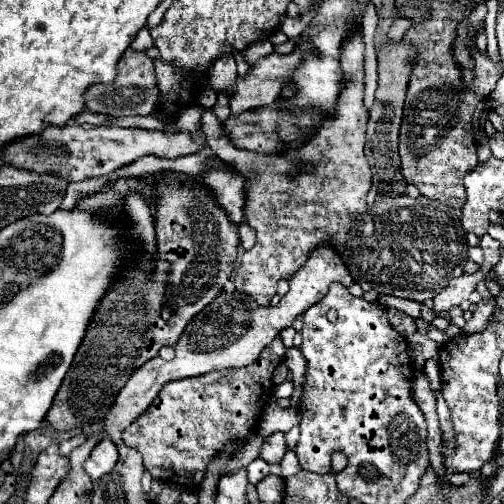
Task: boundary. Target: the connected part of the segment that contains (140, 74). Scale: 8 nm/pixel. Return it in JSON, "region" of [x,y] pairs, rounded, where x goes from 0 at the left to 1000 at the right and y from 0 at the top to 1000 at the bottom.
{"region":[[[254,95],[234,127],[234,155],[218,167],[187,167],[171,179],[171,214],[183,222],[226,226],[226,230],[298,230],[310,222],[310,206],[317,202],[306,119],[290,103],[270,103]]]}

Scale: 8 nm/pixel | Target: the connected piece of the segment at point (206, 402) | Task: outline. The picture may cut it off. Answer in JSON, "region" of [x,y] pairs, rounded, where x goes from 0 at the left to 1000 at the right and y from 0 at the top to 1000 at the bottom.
{"region":[[[548,667],[540,683],[520,694],[512,718],[484,734],[488,746],[476,754],[456,738],[421,738],[333,758],[286,821],[242,857],[246,881],[282,901],[286,925],[306,952],[393,968],[421,909],[444,897],[452,877],[492,873],[508,853],[520,813],[544,782],[540,738],[563,702],[567,687],[560,671]]]}

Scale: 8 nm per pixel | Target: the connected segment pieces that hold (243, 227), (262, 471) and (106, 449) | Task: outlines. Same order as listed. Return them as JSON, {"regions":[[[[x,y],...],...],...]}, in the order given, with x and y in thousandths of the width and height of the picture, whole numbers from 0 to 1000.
{"regions":[[[[484,440],[472,452],[472,468],[476,468],[476,484],[484,488],[484,496],[496,496],[508,484],[508,460]]],[[[508,909],[508,913],[488,929],[488,937],[492,937],[492,956],[496,956],[496,960],[504,960],[504,964],[536,940],[532,921],[528,921],[520,909]]],[[[210,865],[179,901],[179,909],[167,917],[167,933],[183,952],[202,948],[206,940],[214,940],[234,917],[234,889],[230,881],[218,873],[218,865]]]]}

